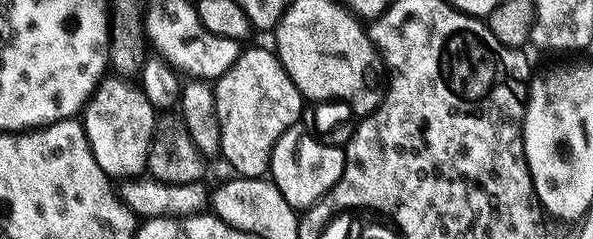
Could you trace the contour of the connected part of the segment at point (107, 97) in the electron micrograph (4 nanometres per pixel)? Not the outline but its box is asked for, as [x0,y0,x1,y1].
[84,77,155,180]

